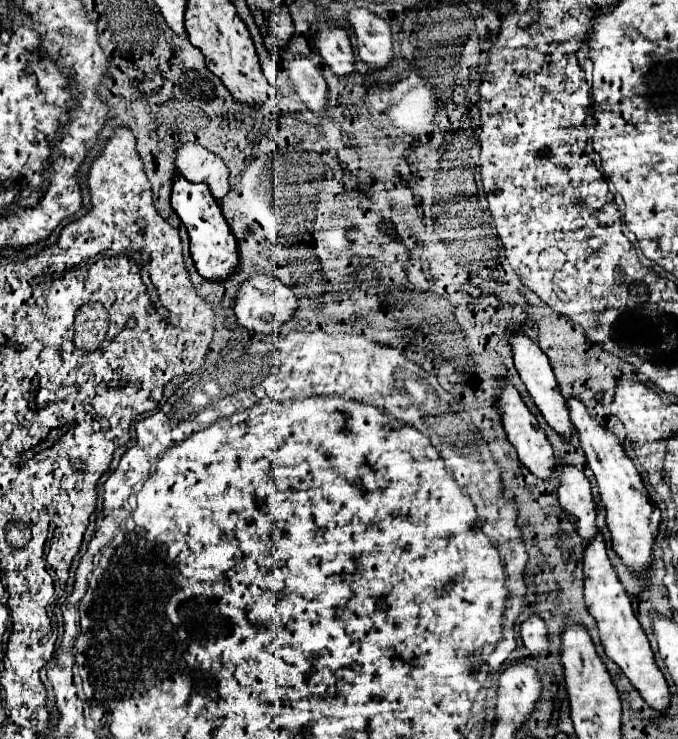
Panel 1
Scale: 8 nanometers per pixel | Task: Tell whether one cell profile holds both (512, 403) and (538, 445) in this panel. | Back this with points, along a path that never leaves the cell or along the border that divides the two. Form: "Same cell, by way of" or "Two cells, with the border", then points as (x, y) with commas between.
Same cell, by way of (524, 424)

